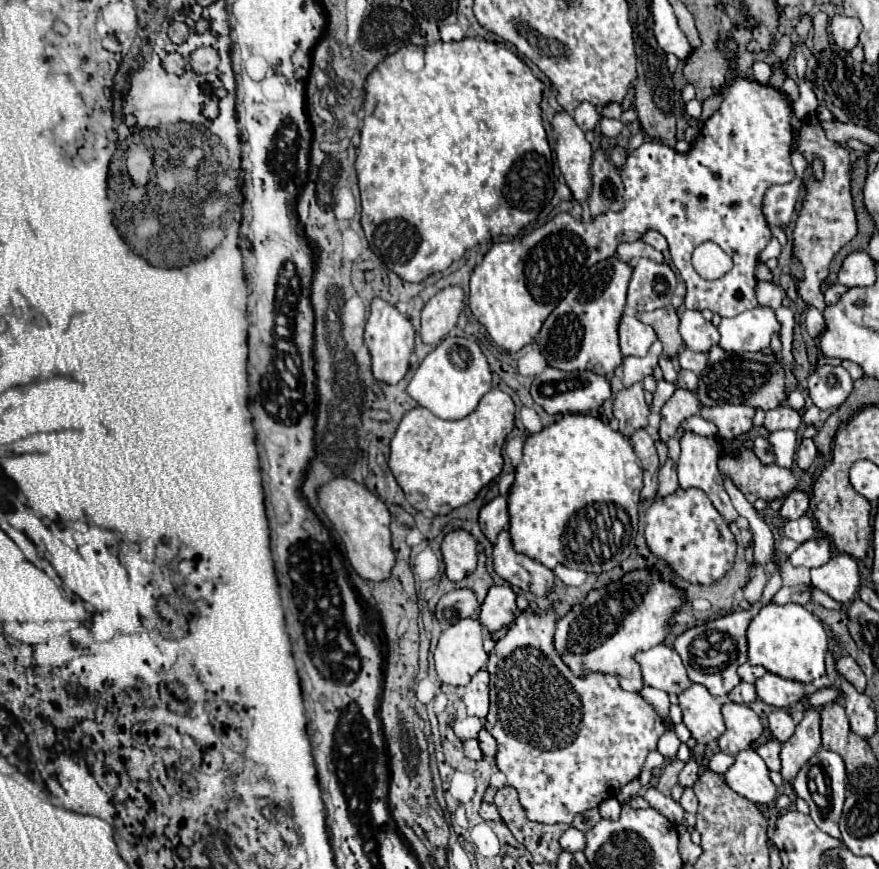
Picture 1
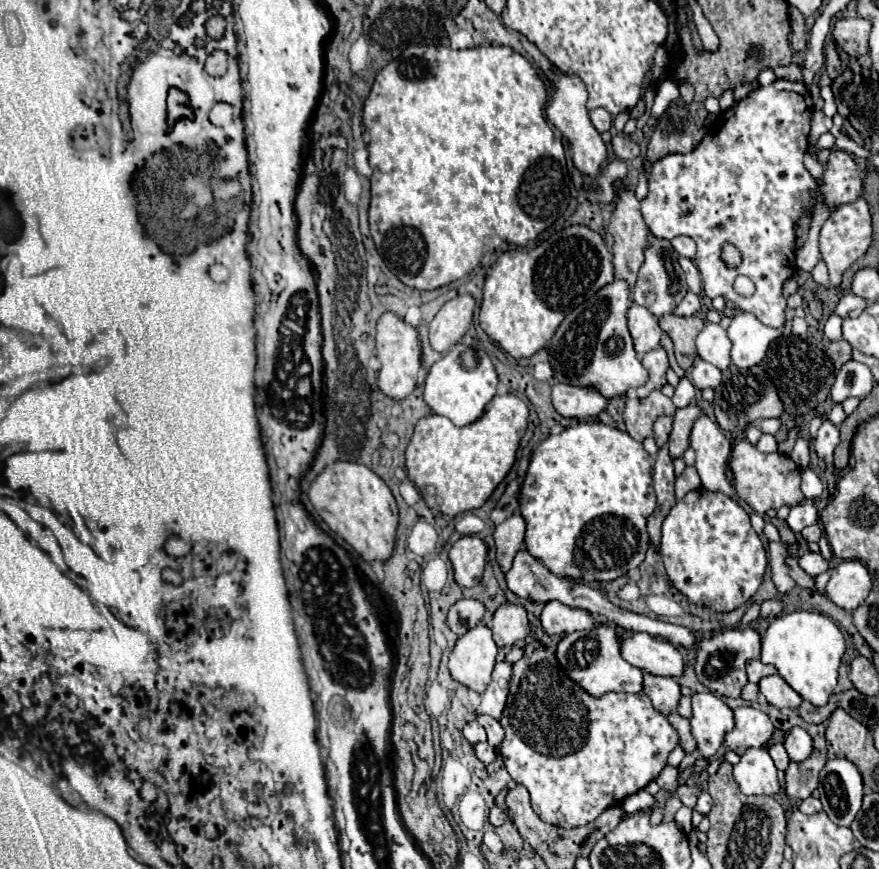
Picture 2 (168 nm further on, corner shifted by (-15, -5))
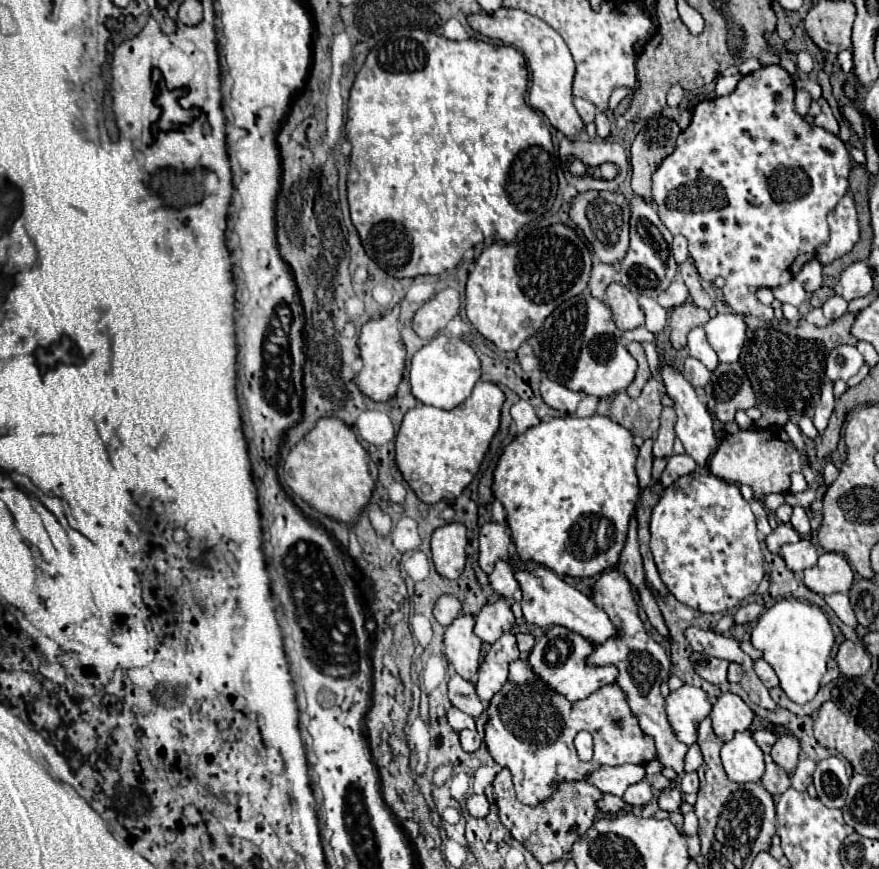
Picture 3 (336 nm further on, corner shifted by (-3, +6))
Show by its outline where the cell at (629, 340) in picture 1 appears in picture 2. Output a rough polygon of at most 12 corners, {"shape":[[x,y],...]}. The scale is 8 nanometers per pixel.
{"shape":[[634,303],[628,327],[638,357],[660,349],[658,319]]}

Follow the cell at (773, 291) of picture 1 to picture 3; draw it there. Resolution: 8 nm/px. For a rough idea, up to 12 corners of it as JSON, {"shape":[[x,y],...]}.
{"shape":[[794,278],[776,288],[774,296],[782,302],[800,306],[806,298],[804,288]]}

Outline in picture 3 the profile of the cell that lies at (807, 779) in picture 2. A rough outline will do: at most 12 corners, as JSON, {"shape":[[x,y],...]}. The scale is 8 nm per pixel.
{"shape":[[772,760],[760,784],[780,796],[790,788],[790,776]]}

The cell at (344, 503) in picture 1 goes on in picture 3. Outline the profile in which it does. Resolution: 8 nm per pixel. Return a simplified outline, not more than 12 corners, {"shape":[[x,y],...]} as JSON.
{"shape":[[320,418],[284,460],[310,506],[354,524],[378,468],[352,428]]}

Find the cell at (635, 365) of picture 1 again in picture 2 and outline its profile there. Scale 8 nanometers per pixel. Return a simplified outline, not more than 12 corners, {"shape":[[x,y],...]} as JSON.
{"shape":[[664,349],[642,357],[648,381],[638,389],[638,397],[666,385],[668,355]]}

